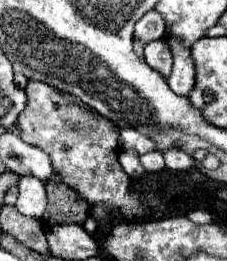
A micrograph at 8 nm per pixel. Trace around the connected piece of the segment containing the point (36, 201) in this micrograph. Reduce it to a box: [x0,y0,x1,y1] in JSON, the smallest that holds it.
[18,176,46,220]

